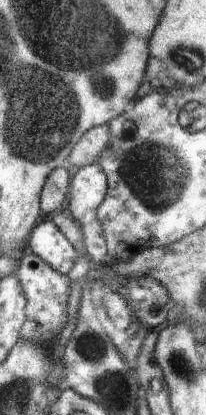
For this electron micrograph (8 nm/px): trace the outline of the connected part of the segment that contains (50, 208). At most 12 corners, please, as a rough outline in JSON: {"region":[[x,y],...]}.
{"region":[[52,170],[41,193],[41,213],[66,210],[72,170]]}

